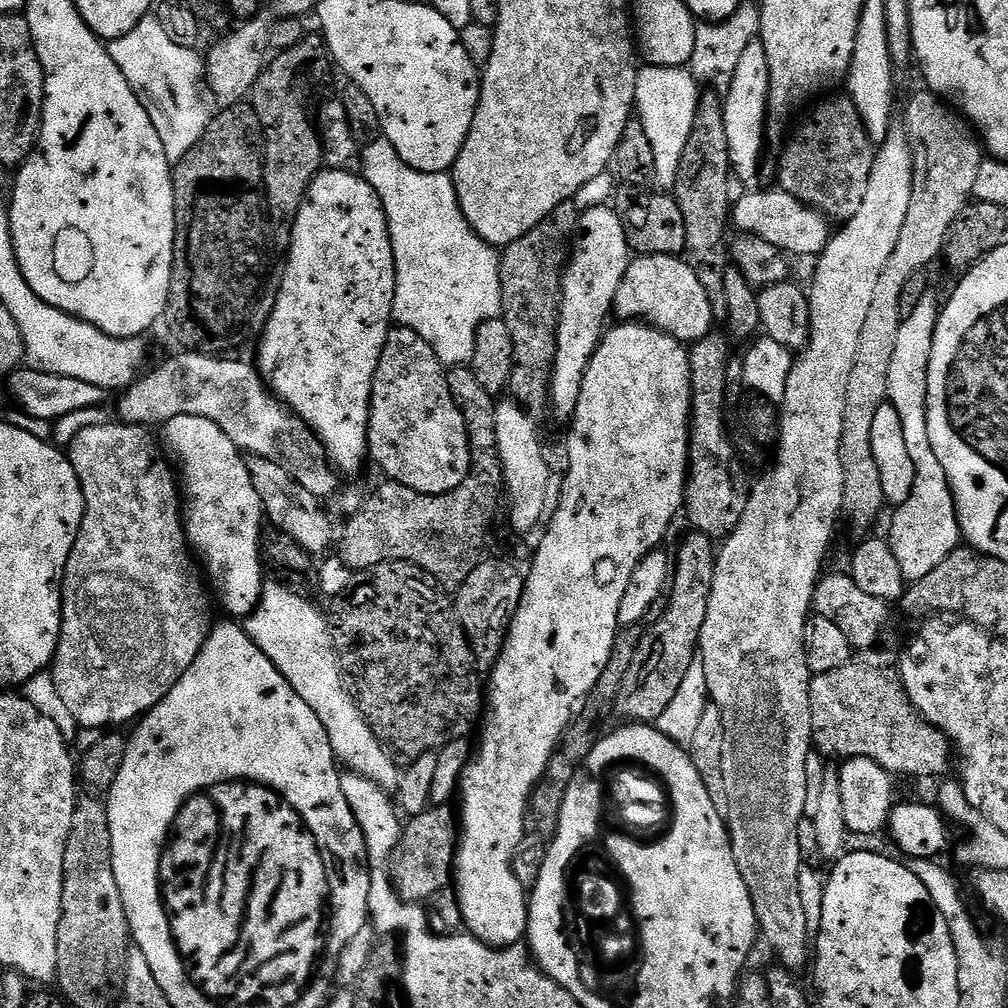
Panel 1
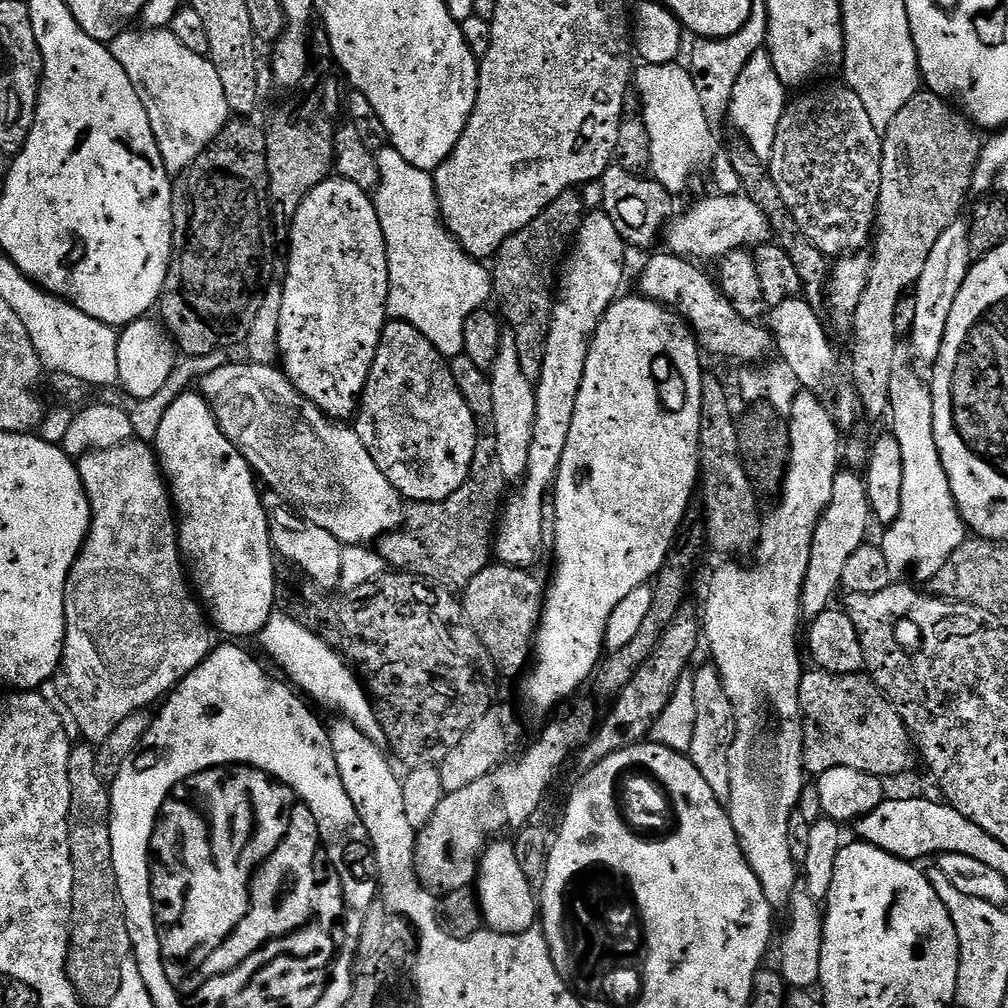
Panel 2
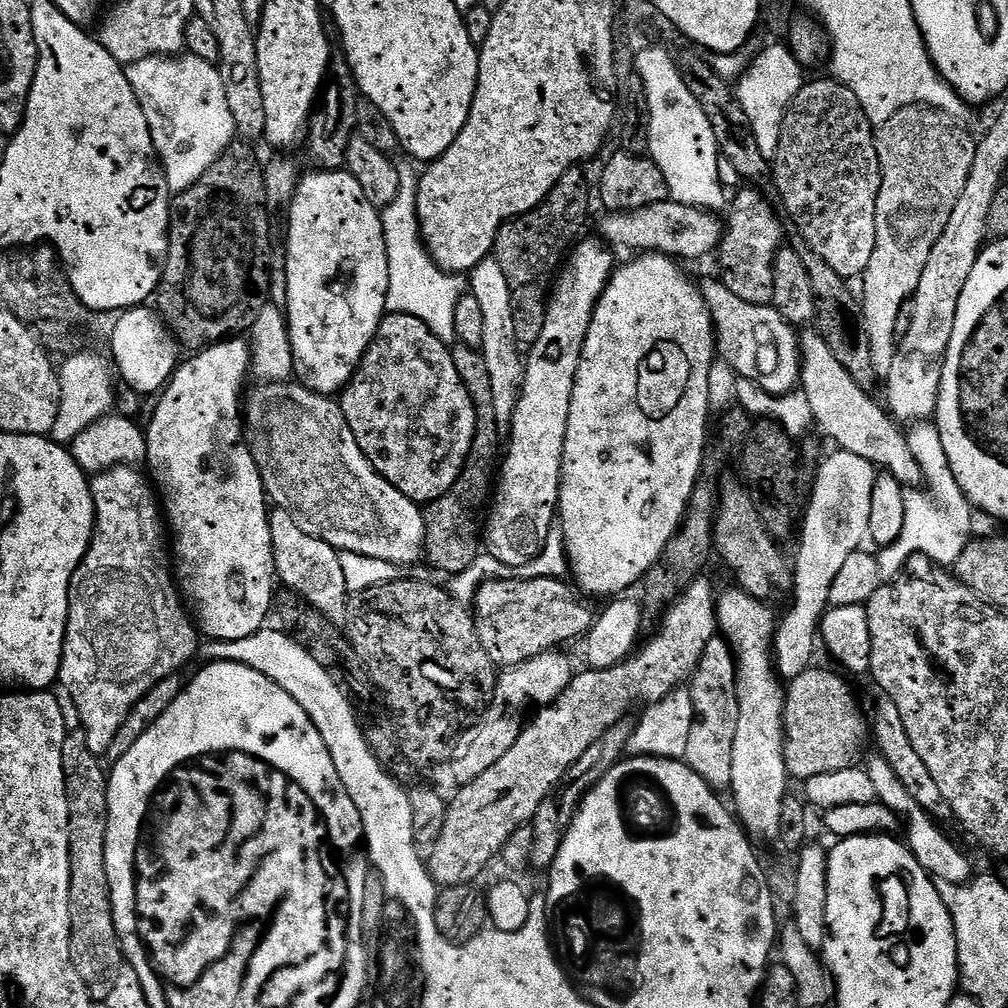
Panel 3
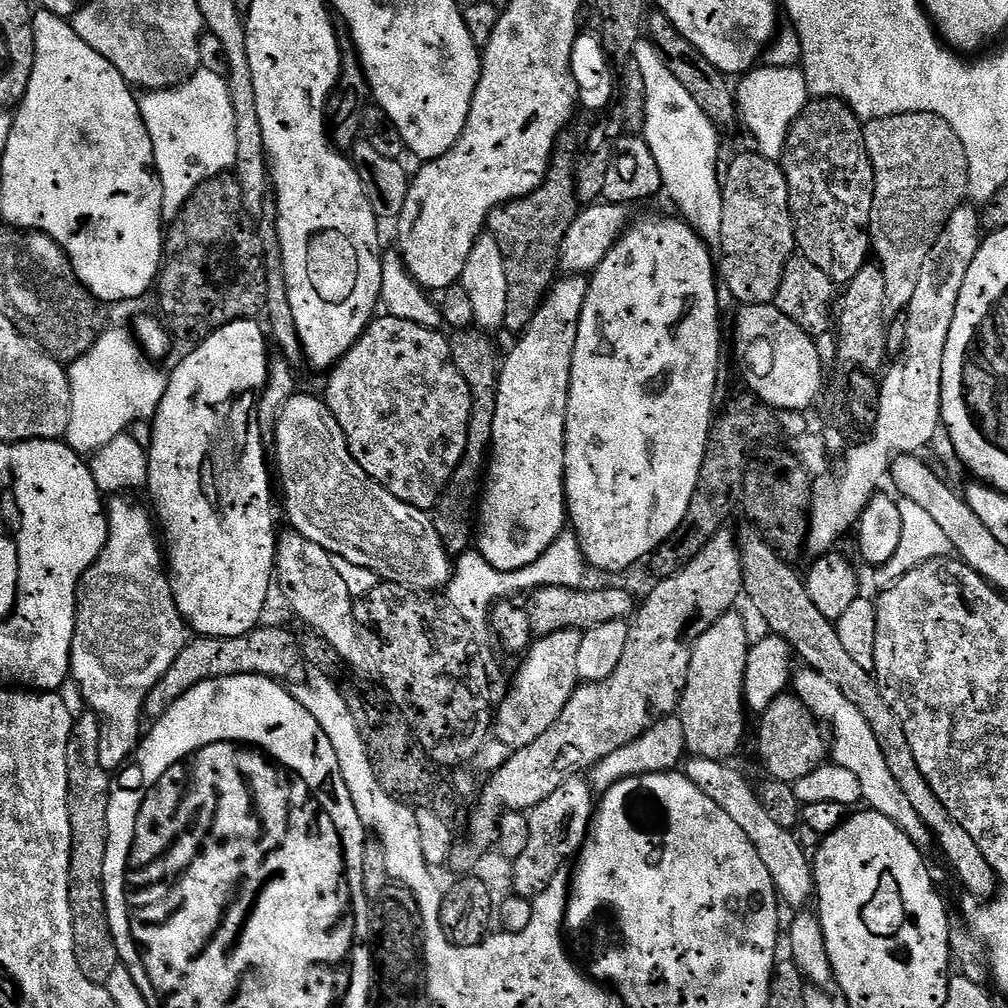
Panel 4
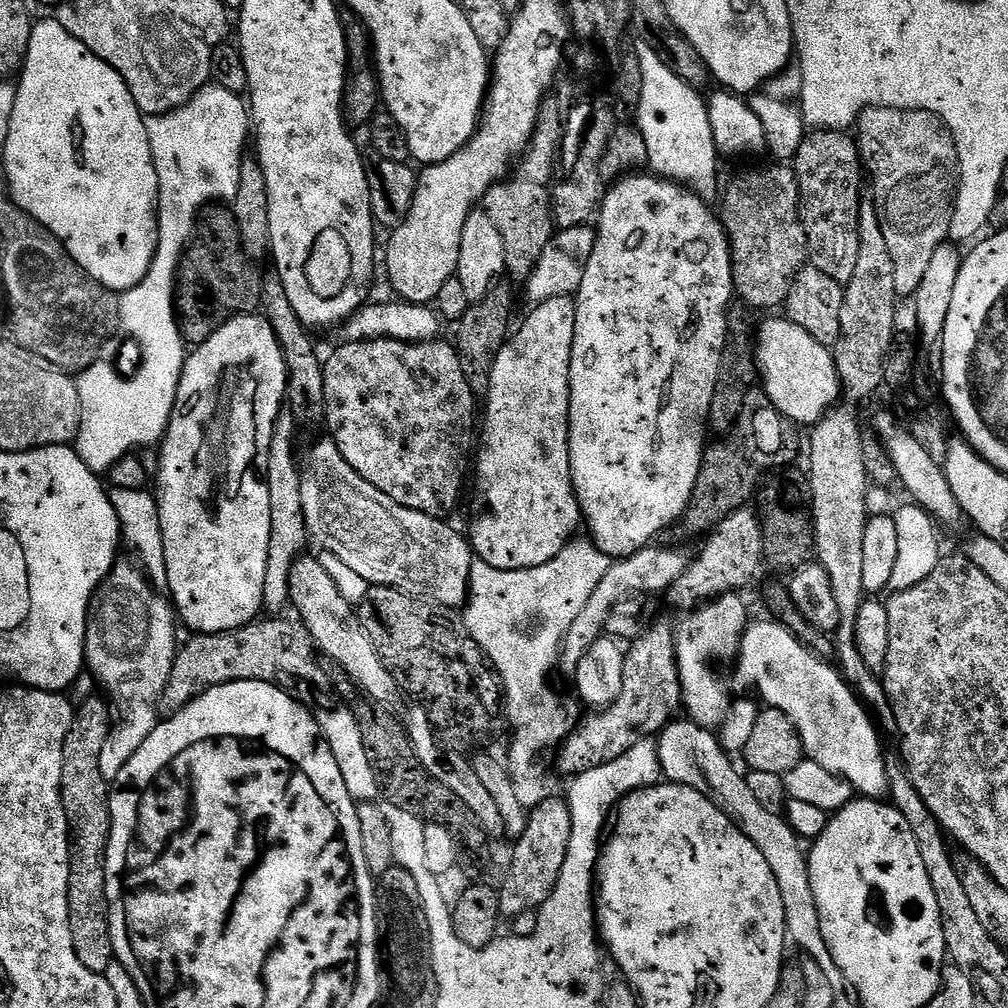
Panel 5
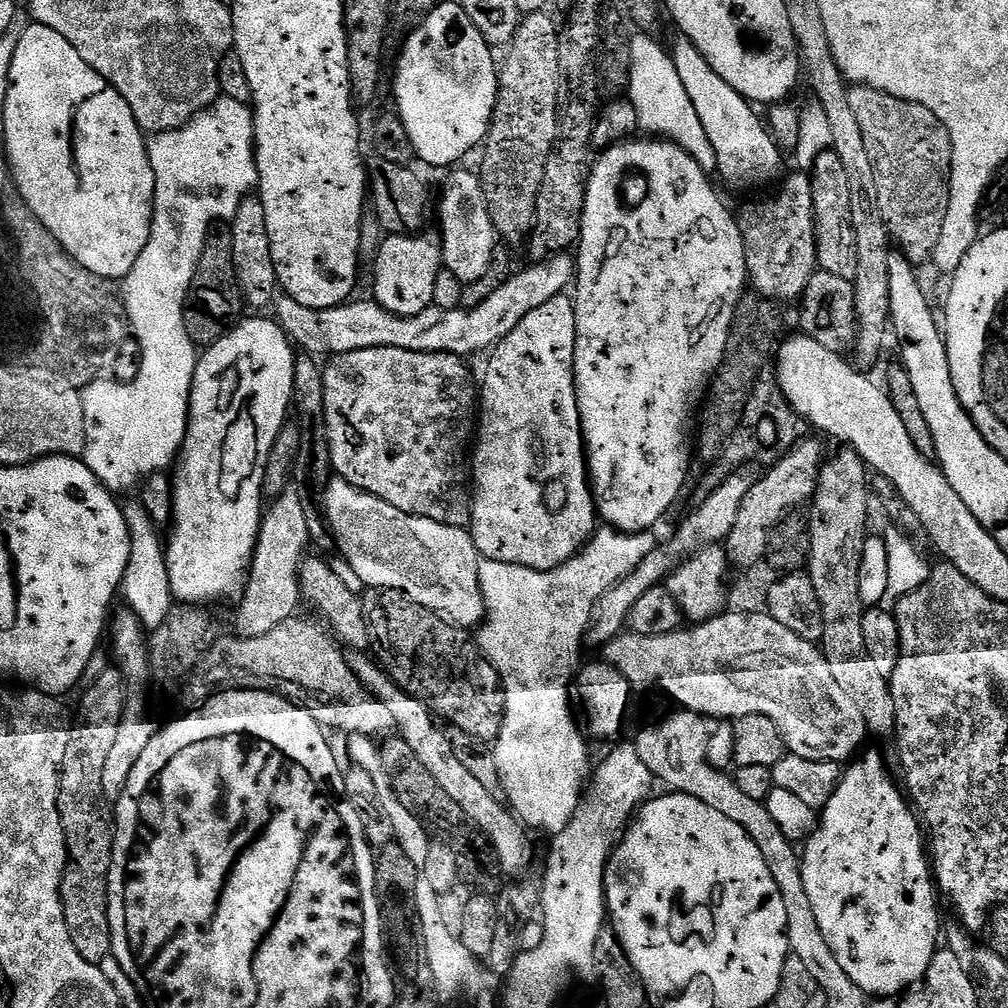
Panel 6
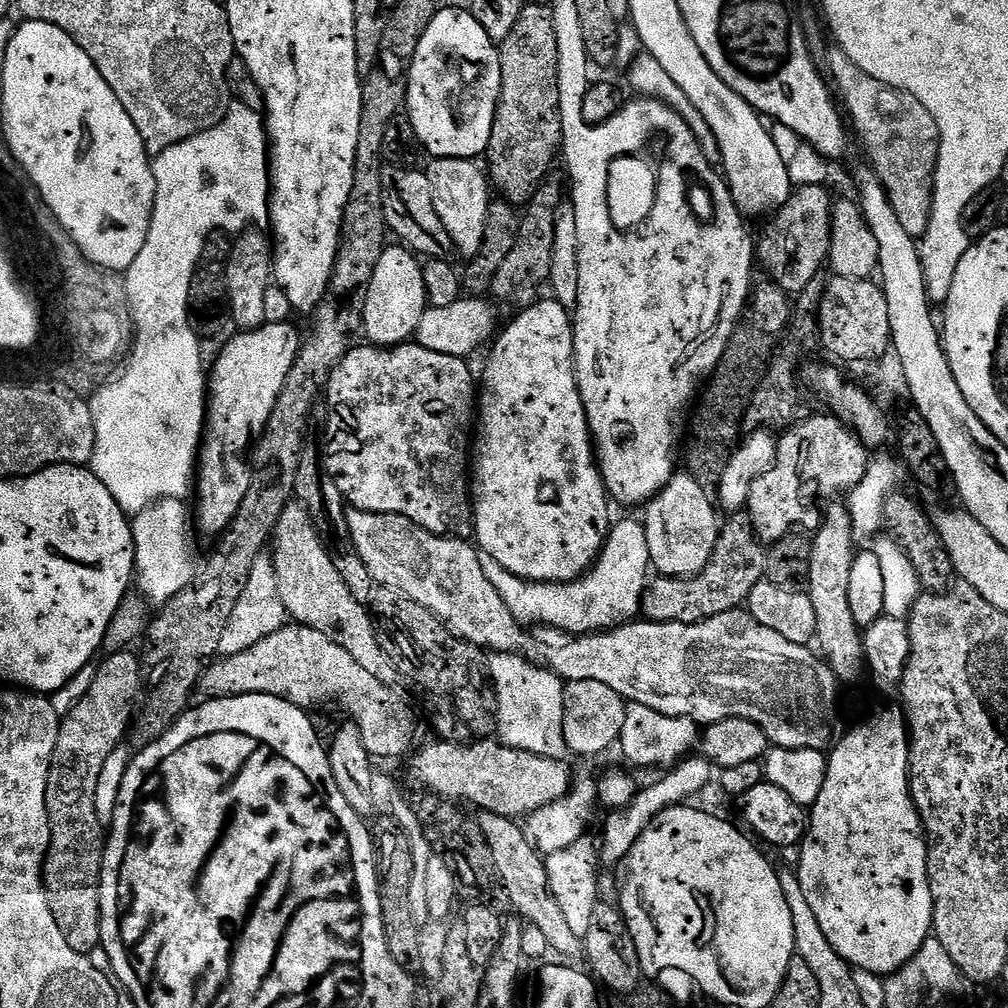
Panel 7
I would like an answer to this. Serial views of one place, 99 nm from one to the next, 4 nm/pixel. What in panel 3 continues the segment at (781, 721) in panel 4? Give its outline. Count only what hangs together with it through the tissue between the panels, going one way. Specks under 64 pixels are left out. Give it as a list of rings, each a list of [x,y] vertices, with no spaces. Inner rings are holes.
[[[813,666],[808,668],[802,674],[798,674],[798,678],[790,681],[786,688],[786,695],[784,698],[784,757],[786,758],[786,768],[789,777],[793,781],[800,780],[799,782],[807,782],[810,778],[818,778],[818,774],[834,774],[838,770],[846,770],[847,768],[857,767],[861,763],[860,755],[864,752],[864,747],[870,744],[870,720],[864,712],[860,709],[860,700],[852,693],[852,688],[839,676],[839,671],[831,672],[828,668],[819,668]]]

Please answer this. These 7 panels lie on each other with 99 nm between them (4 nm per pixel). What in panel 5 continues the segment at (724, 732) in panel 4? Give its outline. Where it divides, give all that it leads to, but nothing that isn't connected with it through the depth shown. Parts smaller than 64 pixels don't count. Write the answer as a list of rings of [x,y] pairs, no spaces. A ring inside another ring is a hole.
[[[725,594],[689,611],[676,632],[676,665],[680,671],[682,708],[687,719],[709,730],[719,730],[730,711],[734,696],[729,685],[712,669],[715,660],[737,659],[740,638],[750,623],[743,595]]]

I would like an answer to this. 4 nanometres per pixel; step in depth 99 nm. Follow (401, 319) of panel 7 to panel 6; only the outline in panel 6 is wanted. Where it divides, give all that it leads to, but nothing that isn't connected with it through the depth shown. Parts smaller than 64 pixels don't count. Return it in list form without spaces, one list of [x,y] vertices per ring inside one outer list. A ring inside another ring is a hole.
[[[388,234],[380,243],[380,250],[374,257],[376,277],[372,280],[372,288],[376,303],[395,316],[413,316],[422,314],[422,310],[433,307],[434,282],[444,268],[444,251],[440,248],[439,239],[432,240],[425,234]]]

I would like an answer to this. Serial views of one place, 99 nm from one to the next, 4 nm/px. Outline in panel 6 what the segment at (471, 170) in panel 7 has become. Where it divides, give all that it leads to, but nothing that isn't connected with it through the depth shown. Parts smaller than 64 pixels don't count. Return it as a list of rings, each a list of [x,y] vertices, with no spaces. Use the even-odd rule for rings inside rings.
[[[452,170],[447,173],[448,176],[448,189],[444,192],[444,197],[440,200],[440,233],[438,233],[438,239],[440,242],[440,248],[444,251],[444,268],[454,274],[454,278],[458,278],[463,284],[473,284],[478,282],[478,278],[482,278],[482,274],[486,274],[486,270],[490,270],[490,262],[494,258],[498,247],[498,237],[496,235],[496,227],[494,222],[490,218],[490,206],[486,206],[486,194],[482,190],[482,182],[479,175],[475,171],[472,172],[456,172],[460,170]]]

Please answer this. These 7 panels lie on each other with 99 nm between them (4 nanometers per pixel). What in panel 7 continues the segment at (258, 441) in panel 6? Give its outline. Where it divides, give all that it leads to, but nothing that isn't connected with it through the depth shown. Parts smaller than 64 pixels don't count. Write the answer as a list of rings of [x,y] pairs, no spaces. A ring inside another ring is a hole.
[[[265,322],[260,328],[237,331],[237,336],[217,354],[216,361],[213,364],[211,361],[210,371],[206,376],[206,423],[198,457],[198,479],[194,484],[194,520],[199,531],[201,528],[202,531],[209,532],[212,538],[228,531],[250,490],[250,482],[254,478],[250,449],[263,434],[266,422],[278,402],[278,394],[282,394],[282,386],[286,386],[286,374],[290,374],[300,352],[302,332],[300,336],[294,324]]]

